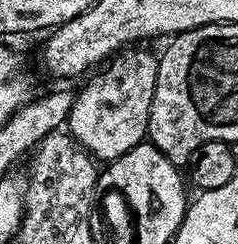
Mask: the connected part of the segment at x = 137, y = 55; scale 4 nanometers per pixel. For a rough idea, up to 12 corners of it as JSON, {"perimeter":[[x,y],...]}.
{"perimeter":[[129,46],[75,93],[66,128],[97,161],[145,143],[158,56]]}

